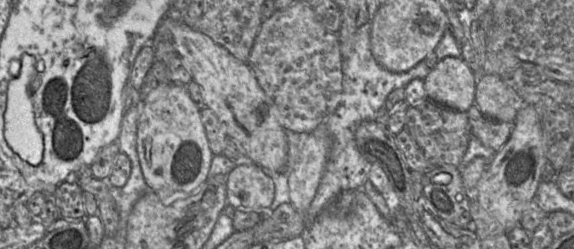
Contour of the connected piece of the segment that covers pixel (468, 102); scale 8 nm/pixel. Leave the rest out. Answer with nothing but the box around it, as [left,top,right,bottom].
[425,57,476,112]

